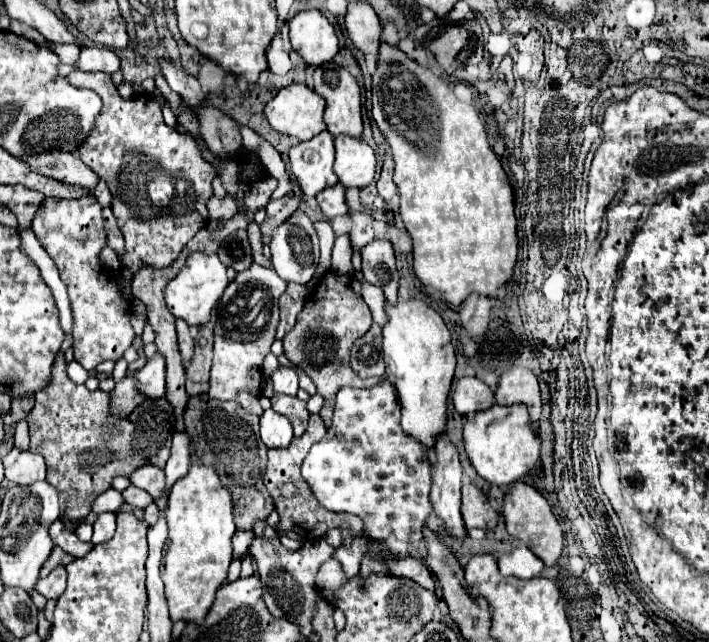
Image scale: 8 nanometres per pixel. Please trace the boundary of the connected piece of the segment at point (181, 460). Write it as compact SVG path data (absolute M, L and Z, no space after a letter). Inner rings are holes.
M174 432L172 454L164 468L168 490L178 478L188 474L188 468L190 468L190 436L186 432Z

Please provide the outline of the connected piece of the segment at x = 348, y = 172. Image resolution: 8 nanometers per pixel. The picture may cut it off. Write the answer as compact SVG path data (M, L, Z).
M346 134L336 136L334 146L336 146L334 172L340 178L340 182L346 188L368 186L374 180L374 170L376 170L374 150L362 138Z

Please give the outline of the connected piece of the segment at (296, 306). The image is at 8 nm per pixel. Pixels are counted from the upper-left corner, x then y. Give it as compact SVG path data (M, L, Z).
M288 284L286 290L288 292L280 298L280 324L276 330L278 338L284 338L284 334L288 334L294 328L296 318L302 312L304 302L308 298L308 290L304 284Z

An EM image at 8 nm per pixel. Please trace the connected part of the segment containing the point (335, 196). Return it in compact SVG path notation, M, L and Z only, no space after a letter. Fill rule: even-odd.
M336 184L332 188L326 188L322 192L316 194L316 200L318 200L318 206L322 210L322 214L332 220L336 216L344 216L348 214L348 206L346 206L346 200L344 200L344 186L342 184Z

